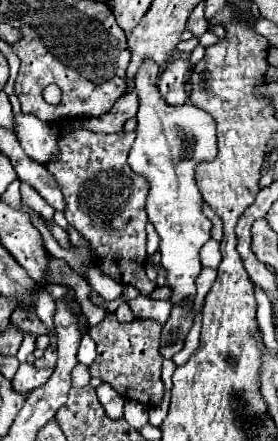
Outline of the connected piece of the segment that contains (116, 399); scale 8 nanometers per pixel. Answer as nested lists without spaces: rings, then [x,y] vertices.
[[[102,383],[97,387],[97,397],[107,413],[109,419],[121,419],[123,417],[123,397],[108,383]]]

